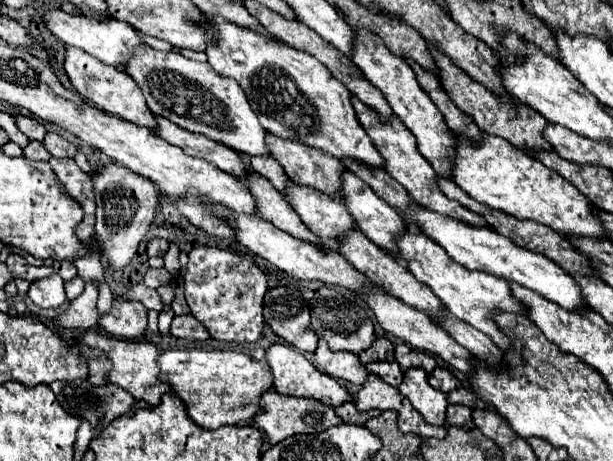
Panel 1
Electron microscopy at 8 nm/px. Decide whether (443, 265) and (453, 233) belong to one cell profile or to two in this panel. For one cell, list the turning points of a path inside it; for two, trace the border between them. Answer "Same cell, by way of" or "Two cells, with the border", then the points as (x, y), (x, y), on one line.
Two cells, with the border (415, 228), (430, 237), (438, 245), (441, 245), (455, 262), (464, 265), (466, 269), (489, 273), (489, 276), (510, 282)

